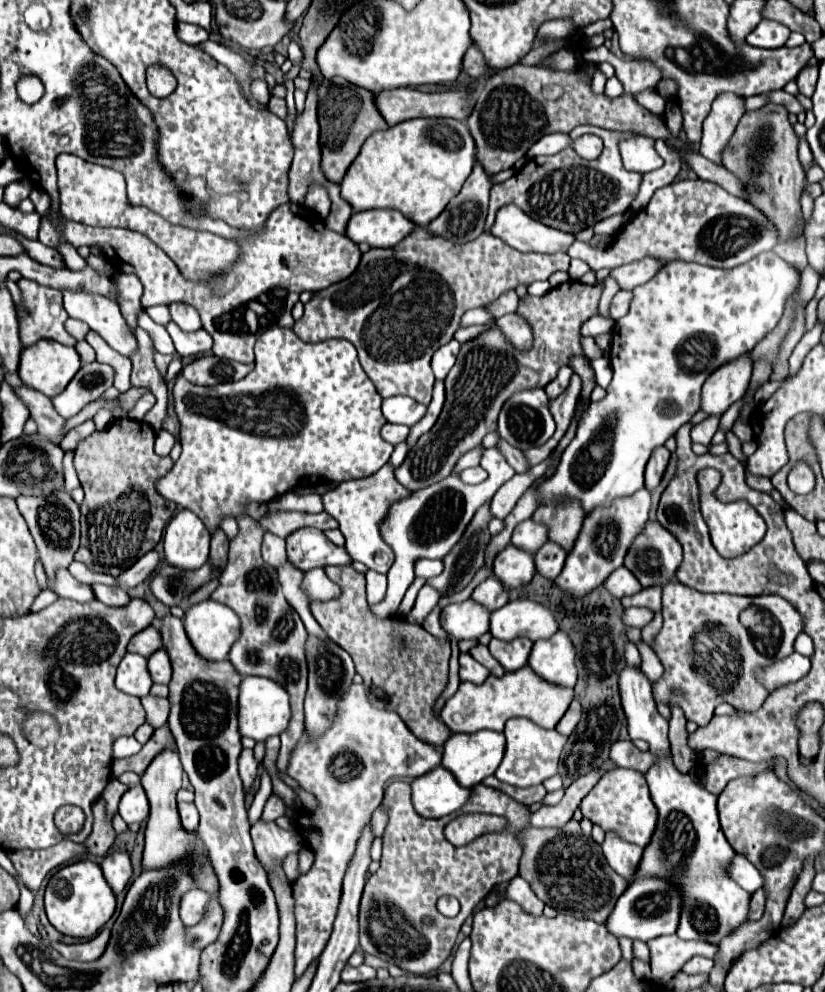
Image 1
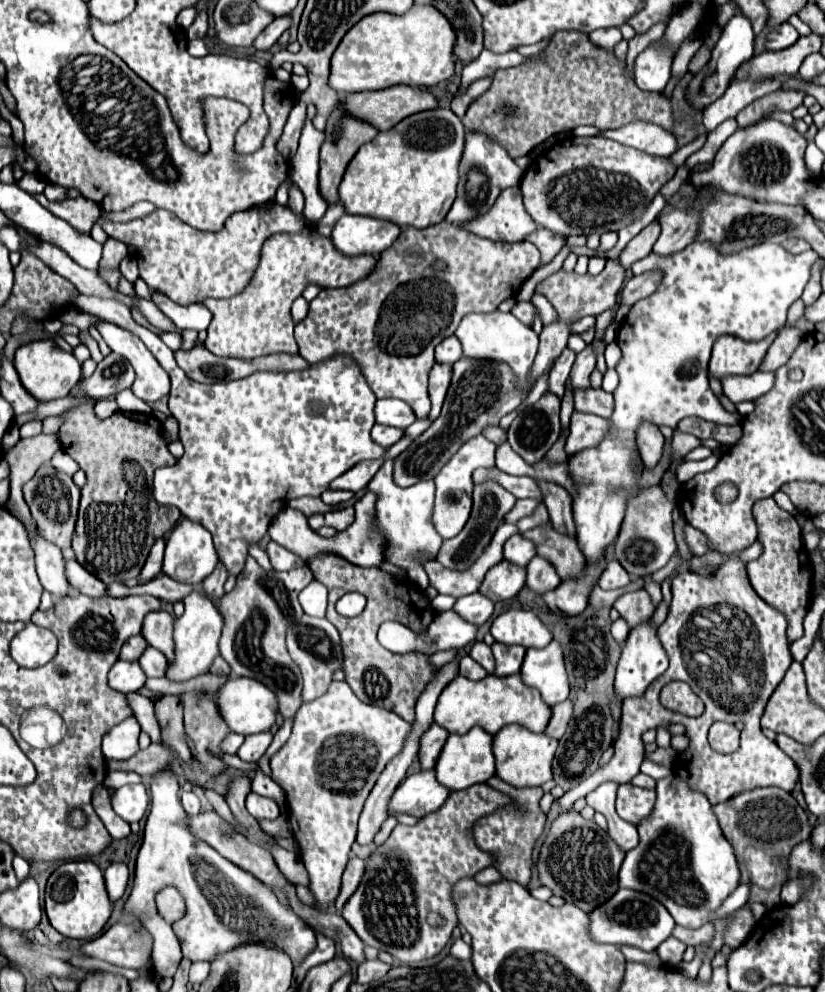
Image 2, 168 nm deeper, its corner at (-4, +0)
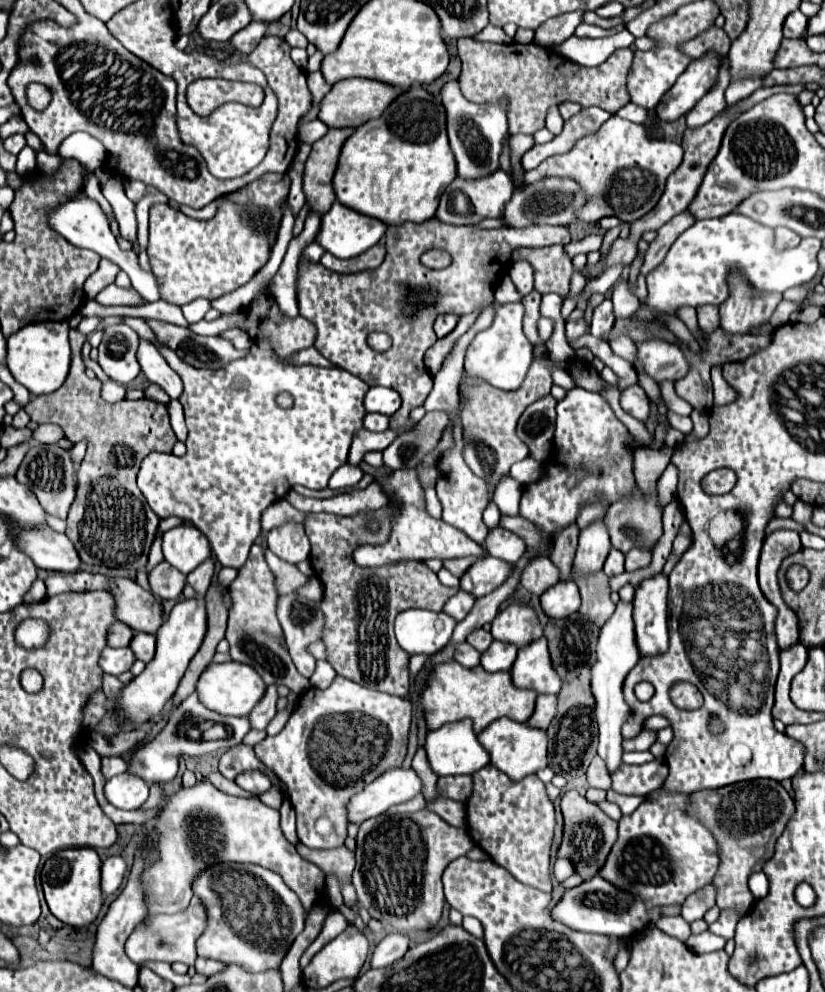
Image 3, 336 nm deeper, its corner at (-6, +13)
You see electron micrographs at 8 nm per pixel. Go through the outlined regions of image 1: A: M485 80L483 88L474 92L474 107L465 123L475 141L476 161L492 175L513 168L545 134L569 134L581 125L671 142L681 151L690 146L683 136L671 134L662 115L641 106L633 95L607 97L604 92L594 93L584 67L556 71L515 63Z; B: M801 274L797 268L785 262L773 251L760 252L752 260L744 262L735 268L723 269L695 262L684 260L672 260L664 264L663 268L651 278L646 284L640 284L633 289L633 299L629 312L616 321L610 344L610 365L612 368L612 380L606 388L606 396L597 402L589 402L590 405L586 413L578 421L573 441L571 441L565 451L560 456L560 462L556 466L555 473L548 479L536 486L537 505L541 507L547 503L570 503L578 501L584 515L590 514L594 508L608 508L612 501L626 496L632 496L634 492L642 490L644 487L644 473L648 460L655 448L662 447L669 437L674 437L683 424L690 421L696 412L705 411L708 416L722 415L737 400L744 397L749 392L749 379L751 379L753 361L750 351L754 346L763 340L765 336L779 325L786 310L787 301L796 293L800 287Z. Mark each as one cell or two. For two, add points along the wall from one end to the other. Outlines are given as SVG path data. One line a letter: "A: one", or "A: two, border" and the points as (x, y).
A: one
B: two, border (749, 352), (745, 351), (723, 363), (704, 380), (699, 405), (701, 409)

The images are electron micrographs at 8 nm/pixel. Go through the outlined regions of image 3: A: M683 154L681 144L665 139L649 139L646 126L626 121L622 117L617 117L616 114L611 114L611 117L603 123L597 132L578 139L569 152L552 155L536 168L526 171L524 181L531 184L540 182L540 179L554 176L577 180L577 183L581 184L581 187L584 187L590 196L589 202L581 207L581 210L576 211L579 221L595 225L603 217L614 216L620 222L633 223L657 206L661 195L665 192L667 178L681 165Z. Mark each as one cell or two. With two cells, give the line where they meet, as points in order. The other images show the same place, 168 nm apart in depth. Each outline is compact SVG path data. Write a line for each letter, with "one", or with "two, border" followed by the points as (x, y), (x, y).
A: one

